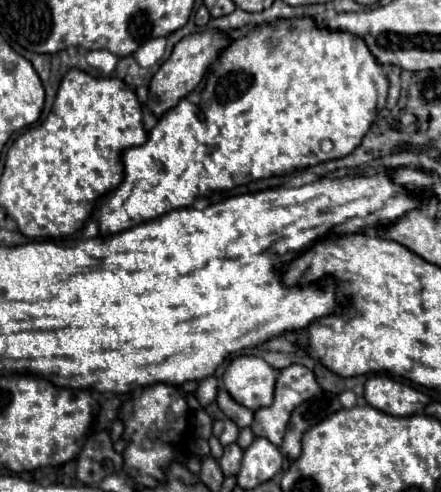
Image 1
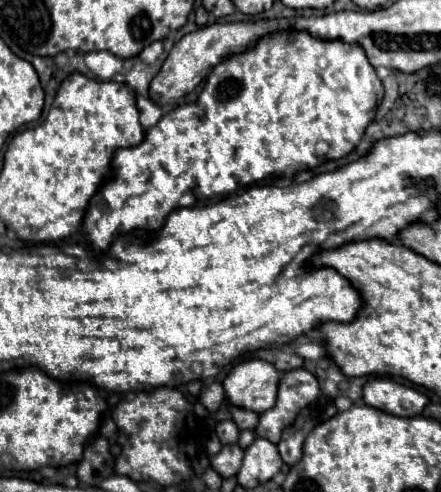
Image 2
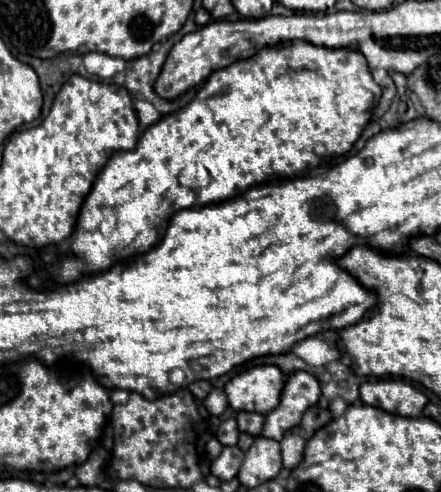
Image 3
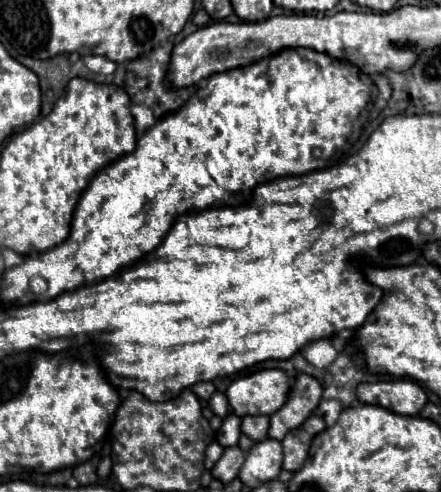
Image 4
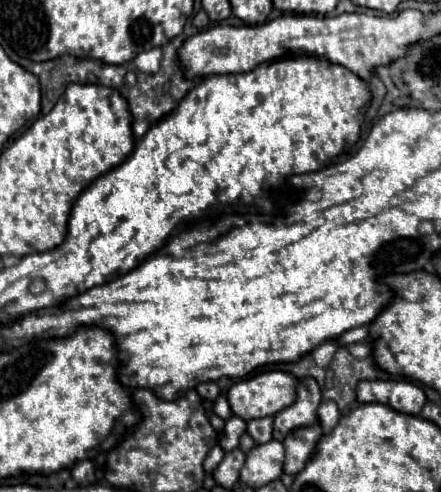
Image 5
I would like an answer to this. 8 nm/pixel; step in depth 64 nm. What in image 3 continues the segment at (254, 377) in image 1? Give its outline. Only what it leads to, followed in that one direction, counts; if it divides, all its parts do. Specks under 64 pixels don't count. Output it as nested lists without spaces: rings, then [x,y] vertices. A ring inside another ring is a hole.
[[[274,364],[250,366],[236,374],[224,386],[228,404],[240,412],[260,412],[268,414],[280,402],[280,392],[284,386],[284,374]]]

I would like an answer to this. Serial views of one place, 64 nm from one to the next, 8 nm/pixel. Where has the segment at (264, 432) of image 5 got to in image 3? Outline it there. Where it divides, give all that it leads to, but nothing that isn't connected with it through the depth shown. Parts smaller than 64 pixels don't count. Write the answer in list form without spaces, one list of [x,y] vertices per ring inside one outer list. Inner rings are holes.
[[[238,412],[236,414],[236,422],[240,432],[248,432],[252,436],[258,436],[264,424],[264,416],[258,412]]]

